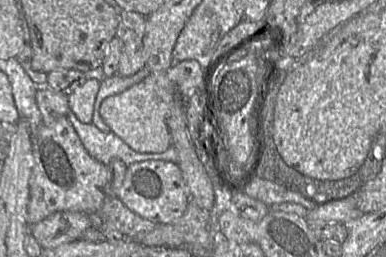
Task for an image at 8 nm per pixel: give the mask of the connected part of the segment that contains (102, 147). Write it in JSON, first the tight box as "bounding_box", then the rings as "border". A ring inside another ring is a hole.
{"bounding_box":[66,105,177,167],"border":[[[69,105],[66,117],[89,155],[105,165],[115,159],[120,159],[127,167],[133,163],[148,160],[161,160],[177,164],[177,152],[172,145],[163,153],[138,153],[114,133],[102,132],[92,123],[82,123],[71,111]]]}

